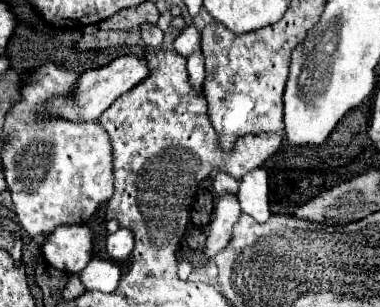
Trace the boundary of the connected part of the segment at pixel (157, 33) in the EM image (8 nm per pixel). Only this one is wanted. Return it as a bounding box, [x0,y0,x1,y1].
[142,24,164,48]

